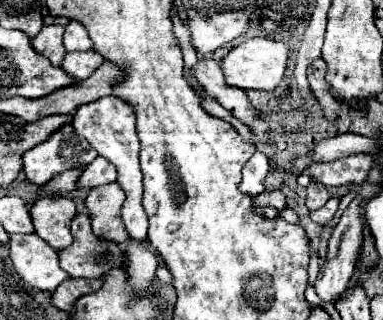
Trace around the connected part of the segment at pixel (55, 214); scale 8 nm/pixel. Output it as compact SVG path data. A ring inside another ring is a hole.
M41 197L31 207L31 219L35 233L41 235L53 249L65 249L71 245L71 219L75 217L75 203L71 197Z

